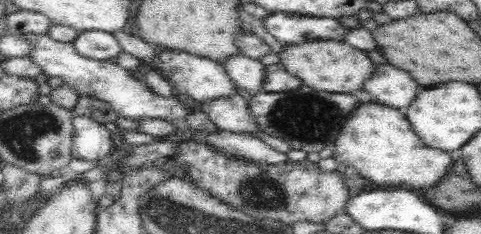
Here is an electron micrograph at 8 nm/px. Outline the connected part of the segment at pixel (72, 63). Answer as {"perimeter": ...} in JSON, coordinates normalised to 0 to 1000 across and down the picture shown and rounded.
{"perimeter":[[[42,141],[64,205],[56,244],[83,295],[91,325],[116,325],[133,359],[150,372],[162,402],[193,410],[231,444],[243,496],[254,504],[333,504],[347,521],[358,509],[378,521],[385,513],[391,462],[383,457],[368,423],[337,419],[324,410],[297,350],[287,350],[270,329],[266,299],[260,299],[241,269],[222,256],[195,256],[166,239],[154,192],[143,179],[125,179],[104,167],[96,141]]]}

